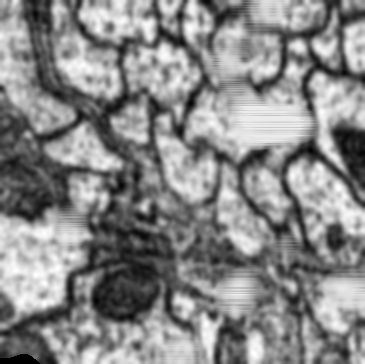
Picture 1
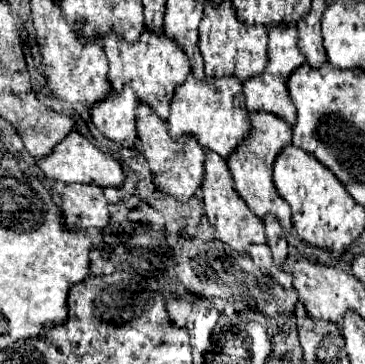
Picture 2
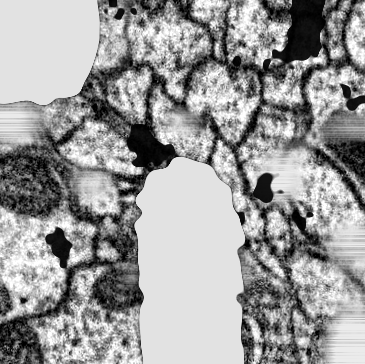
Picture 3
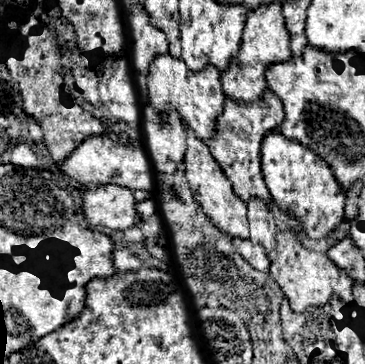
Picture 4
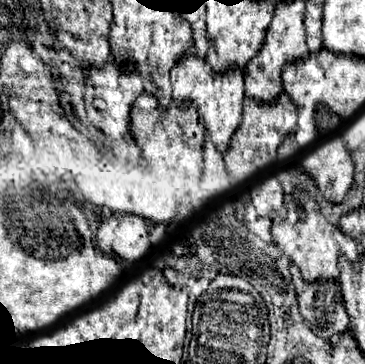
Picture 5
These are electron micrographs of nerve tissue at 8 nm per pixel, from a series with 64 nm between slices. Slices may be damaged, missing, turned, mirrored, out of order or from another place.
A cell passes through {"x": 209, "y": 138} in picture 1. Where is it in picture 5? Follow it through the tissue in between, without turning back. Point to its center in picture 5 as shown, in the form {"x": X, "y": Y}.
{"x": 219, "y": 101}

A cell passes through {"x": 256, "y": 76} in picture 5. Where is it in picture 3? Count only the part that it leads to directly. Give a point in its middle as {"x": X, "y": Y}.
{"x": 282, "y": 88}

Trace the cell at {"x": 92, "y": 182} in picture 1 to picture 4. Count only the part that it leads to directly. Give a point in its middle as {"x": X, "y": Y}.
{"x": 111, "y": 207}

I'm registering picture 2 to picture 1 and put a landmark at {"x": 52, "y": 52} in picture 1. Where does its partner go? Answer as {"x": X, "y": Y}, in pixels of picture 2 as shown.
{"x": 37, "y": 64}

